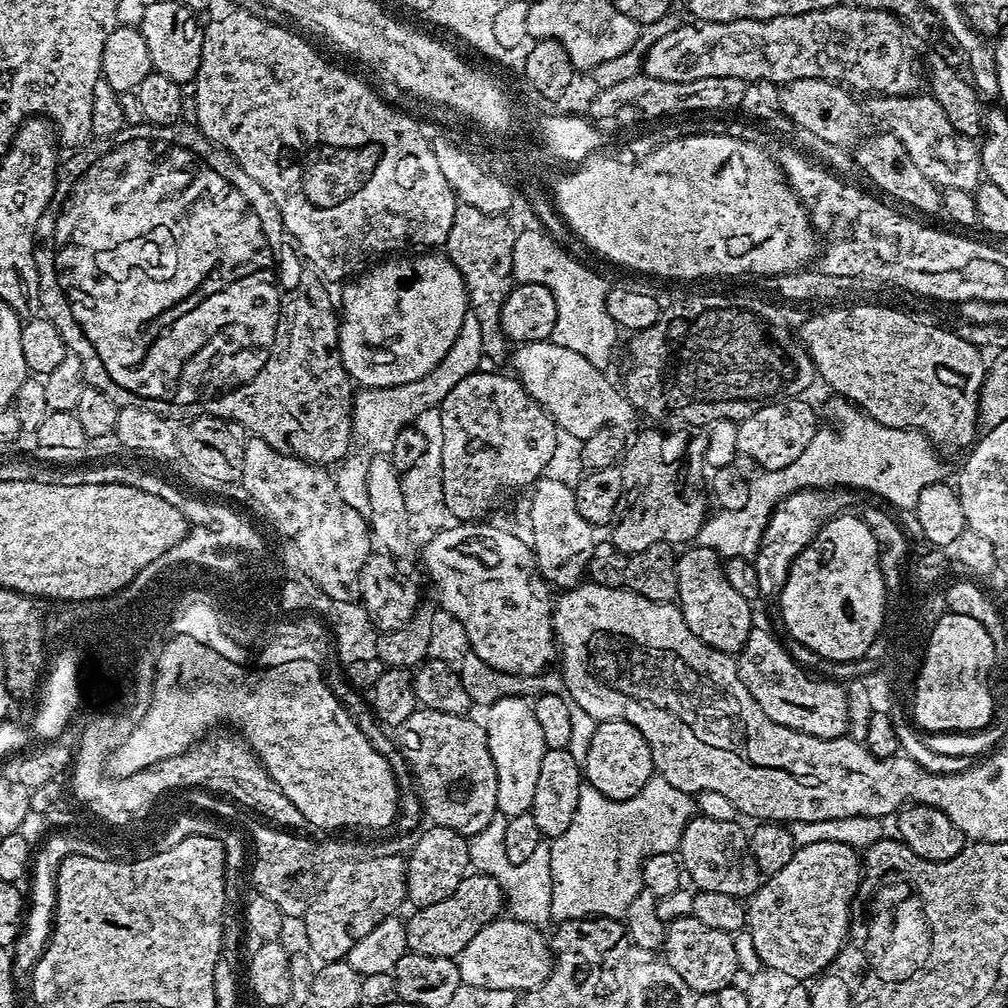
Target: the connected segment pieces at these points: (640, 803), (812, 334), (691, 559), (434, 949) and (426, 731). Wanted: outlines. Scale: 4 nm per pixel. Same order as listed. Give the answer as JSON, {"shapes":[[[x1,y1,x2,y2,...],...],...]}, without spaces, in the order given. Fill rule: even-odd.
{"shapes":[[[658,774,653,775,634,798,625,800,611,800,598,790,581,787,574,822,570,822,566,834,551,841,552,849,546,852,552,875,552,920,627,917,630,902,638,898,644,886,644,861,654,854,676,852,684,827,693,815,693,797,678,790,678,786,670,786,670,782]],[[852,304,849,308,832,308,836,306,828,306,825,312,820,312,817,316,812,316,809,318,808,321,805,322,801,328,798,328,798,336,799,339,802,341,805,348,808,349,808,352,811,353,813,356,813,360,816,363,816,369,818,371,818,376,821,381,825,380,826,383,829,384,830,387,833,388,836,392,842,392,844,395,843,397,849,398,854,404,858,405,863,411,867,412,869,416,872,416,878,422,882,422,886,426,890,426,891,428,914,428,919,432,924,433,926,436,930,437,937,445,940,445,942,448,943,446,946,448,964,448,967,449,969,446,976,443,978,439,978,431,976,432,976,420,977,424,978,421,981,419,980,414,980,392,984,389,984,379,986,377,986,360,984,364,984,356,985,354,979,347,971,344,968,341,964,341,961,333,959,331,954,330,951,332,948,328,939,328,936,324,927,324,924,320,915,320,912,316,907,316,904,312,899,312,896,308,887,308,884,304]],[[699,546,684,551,679,553,676,562,676,594,678,607,686,618,686,626,690,626,692,633,706,642,706,646,717,648,719,652,739,653,754,627,753,605,742,594,738,594,734,586,730,586,719,552]],[[469,874,464,877,458,890,434,906,416,908,412,917,407,917,404,929,409,952,430,954,431,956,459,957,460,952,490,921,497,919,502,912,502,889,493,876]],[[417,707,406,722,398,726,398,747,407,762,411,775,416,775,415,791,420,797,423,811,433,825,441,824,466,838,478,834,496,815,498,802,498,774,494,766,494,758,490,758,488,730,483,723,471,720,471,715,442,714,442,710,430,710]]]}

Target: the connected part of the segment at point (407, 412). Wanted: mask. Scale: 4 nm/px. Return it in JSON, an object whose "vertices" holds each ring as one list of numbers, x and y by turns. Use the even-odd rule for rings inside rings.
{"vertices":[[469,314,462,322,460,336,450,346,446,358,430,370,422,378,414,382,406,382,402,386,390,386,389,388,360,388,352,398,352,431,364,443,364,448,372,456,383,456,391,453,394,446,394,438,404,427,411,425,415,416,423,414,427,408,435,409,466,378,471,372,481,367,480,360,485,359,482,350,482,326,478,318]]}

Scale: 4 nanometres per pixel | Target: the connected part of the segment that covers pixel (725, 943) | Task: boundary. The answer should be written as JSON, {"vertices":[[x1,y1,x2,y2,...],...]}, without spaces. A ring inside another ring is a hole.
{"vertices":[[683,916,669,920,664,934,662,959,690,986,693,994,717,992,733,987,736,971,740,968,740,952,736,949,733,933,714,930,714,926,705,926,696,916]]}

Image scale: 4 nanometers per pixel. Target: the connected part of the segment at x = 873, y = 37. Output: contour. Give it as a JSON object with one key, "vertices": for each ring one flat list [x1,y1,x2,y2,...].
{"vertices":[[838,2,833,8,797,16,769,20,731,20,730,22,683,22,664,38,659,38,643,56,642,72,667,82,696,82,706,78,740,78,747,82,765,80,785,85,802,78,839,82,849,89,874,92,877,97,910,96,921,91,922,64,916,61,914,37,904,23,890,12,858,8,855,3]]}

